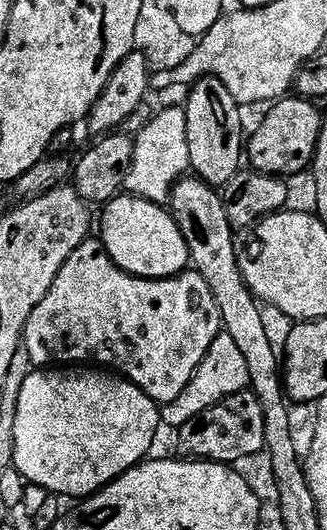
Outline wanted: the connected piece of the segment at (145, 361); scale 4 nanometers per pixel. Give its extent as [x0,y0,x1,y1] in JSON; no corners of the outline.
[24,238,223,406]

